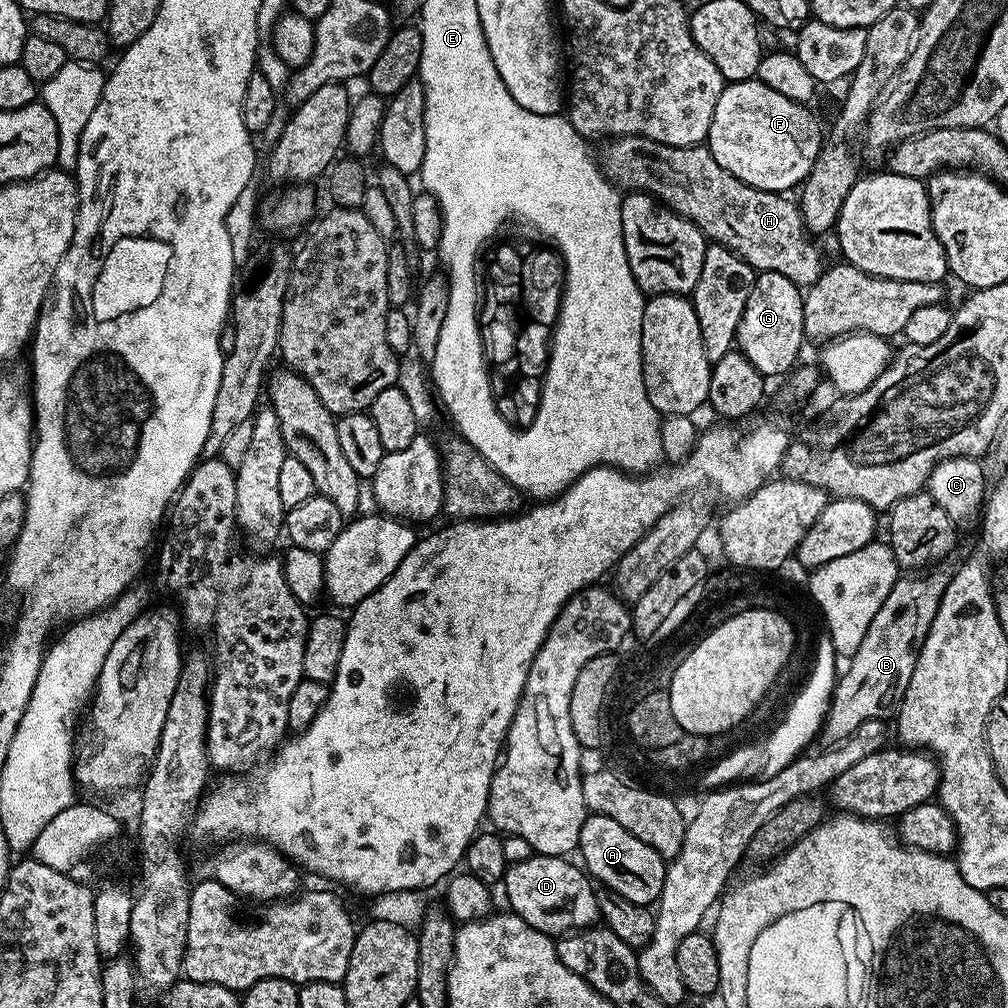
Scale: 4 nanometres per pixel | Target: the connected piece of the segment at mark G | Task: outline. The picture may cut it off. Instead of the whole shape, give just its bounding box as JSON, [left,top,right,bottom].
[735,272,806,378]

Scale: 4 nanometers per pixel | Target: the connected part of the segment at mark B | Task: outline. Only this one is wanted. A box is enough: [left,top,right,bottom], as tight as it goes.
[822,570,950,744]

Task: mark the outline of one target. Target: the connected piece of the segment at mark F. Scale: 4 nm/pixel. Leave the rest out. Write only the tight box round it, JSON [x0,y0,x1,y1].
[706,79,822,193]

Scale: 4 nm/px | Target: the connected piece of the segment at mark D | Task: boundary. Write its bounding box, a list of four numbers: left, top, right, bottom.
[502,854,600,938]

